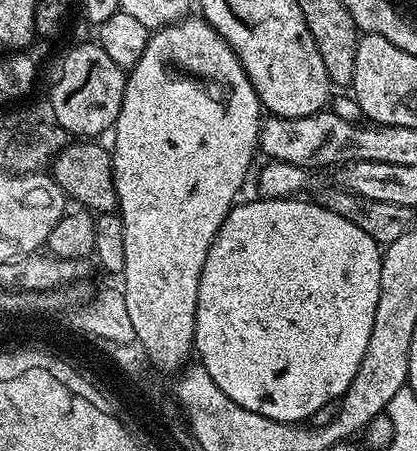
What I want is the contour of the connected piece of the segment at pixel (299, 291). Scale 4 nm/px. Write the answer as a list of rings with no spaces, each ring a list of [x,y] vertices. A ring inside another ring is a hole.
[[[259,196],[256,199],[256,202],[240,201],[232,206],[217,236],[211,242],[209,252],[205,256],[205,268],[201,272],[197,292],[193,346],[197,351],[198,361],[209,372],[217,388],[221,388],[225,396],[229,396],[229,400],[241,404],[241,408],[249,408],[249,412],[257,412],[266,418],[299,424],[302,423],[302,418],[310,419],[327,402],[342,399],[353,376],[357,376],[361,356],[365,356],[365,348],[369,344],[369,332],[373,332],[373,316],[377,316],[377,304],[381,296],[383,256],[380,243],[375,242],[365,232],[361,232],[361,228],[357,228],[355,222],[350,222],[345,216],[337,216],[337,212],[327,209],[318,201],[298,202],[300,199],[295,196],[290,198]]]

